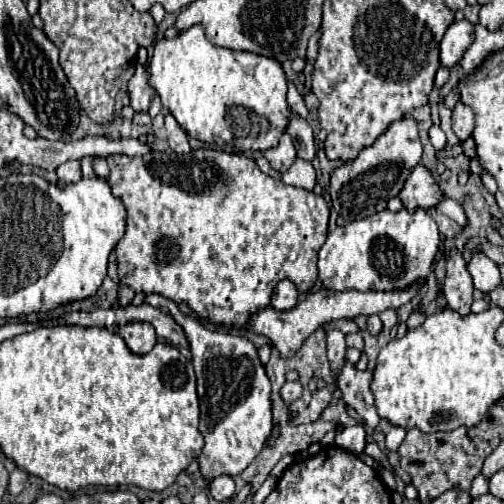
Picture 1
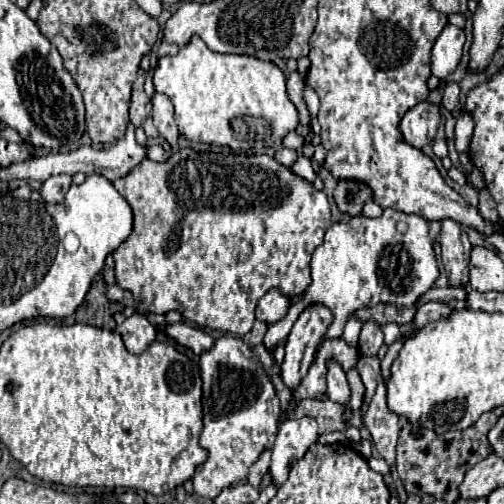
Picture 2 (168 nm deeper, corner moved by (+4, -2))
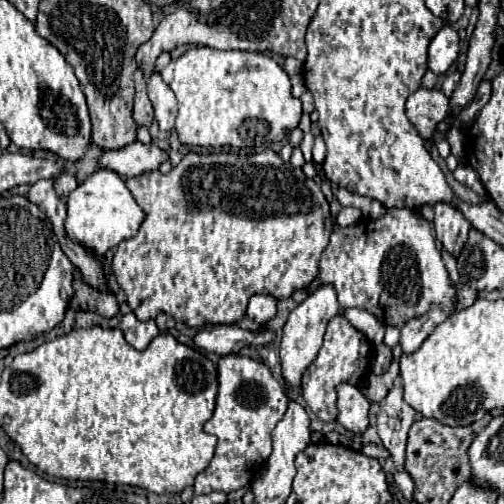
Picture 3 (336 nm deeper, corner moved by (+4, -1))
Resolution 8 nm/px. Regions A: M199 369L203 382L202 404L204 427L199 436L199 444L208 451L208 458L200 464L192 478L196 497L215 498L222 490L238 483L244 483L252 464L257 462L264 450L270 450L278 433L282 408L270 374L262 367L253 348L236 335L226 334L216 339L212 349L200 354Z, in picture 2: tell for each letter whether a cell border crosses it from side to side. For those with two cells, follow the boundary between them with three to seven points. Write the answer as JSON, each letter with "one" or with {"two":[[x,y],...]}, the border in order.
{"A":"one"}

